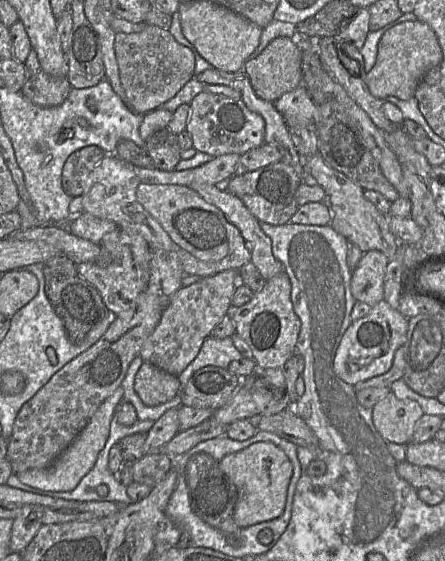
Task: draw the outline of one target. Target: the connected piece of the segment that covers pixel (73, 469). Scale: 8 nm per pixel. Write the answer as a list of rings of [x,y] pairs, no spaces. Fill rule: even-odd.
[[[120,387],[107,398],[94,413],[87,426],[72,444],[47,468],[17,473],[18,479],[31,487],[45,491],[72,491],[94,467],[99,453],[103,450],[110,434],[111,421],[119,404],[123,401],[124,391]]]

